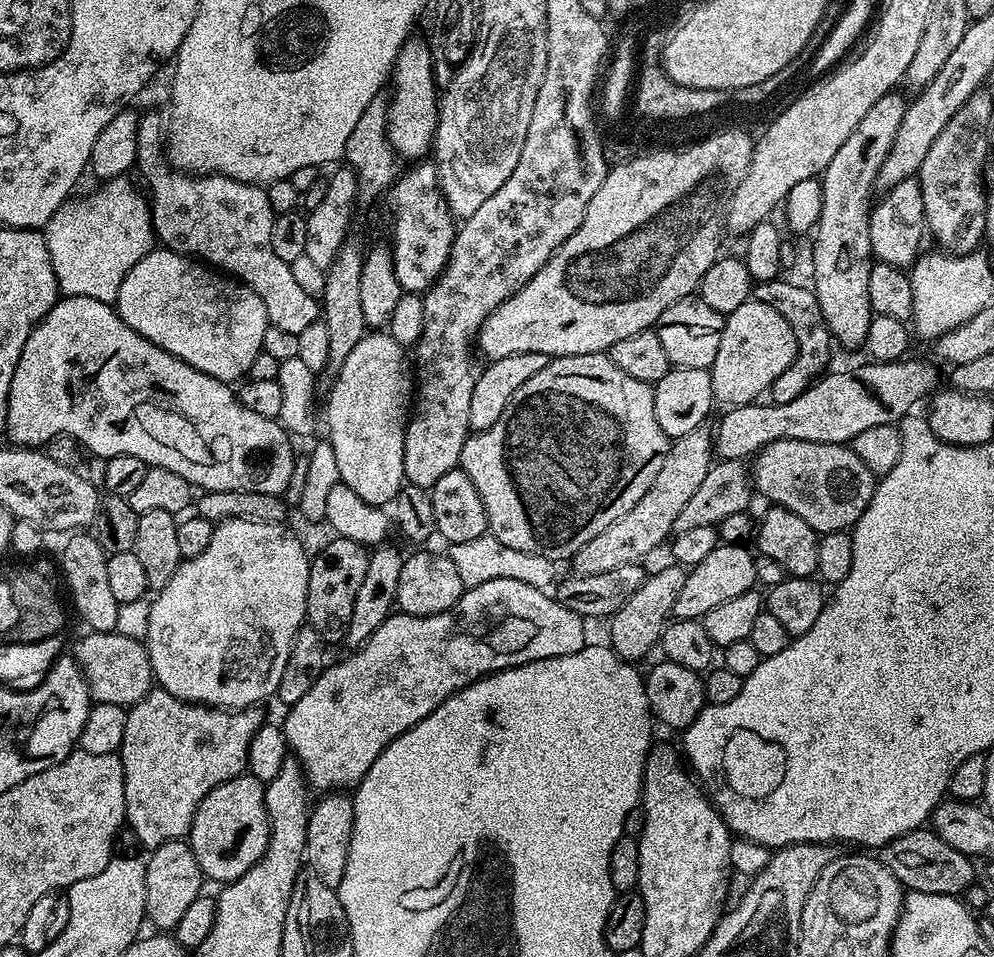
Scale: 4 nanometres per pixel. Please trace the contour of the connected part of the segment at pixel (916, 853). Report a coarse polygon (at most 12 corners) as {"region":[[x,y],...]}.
{"region":[[928,826],[878,858],[908,892],[959,897],[973,861]]}

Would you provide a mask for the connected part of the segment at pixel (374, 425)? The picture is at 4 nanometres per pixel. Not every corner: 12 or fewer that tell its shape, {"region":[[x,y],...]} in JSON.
{"region":[[384,330],[328,392],[339,483],[388,506],[404,487],[409,353]]}

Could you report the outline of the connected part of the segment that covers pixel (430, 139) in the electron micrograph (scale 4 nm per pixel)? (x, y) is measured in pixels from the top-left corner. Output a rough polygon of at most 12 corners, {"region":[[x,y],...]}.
{"region":[[427,39],[390,73],[387,139],[404,162],[429,155],[440,100]]}

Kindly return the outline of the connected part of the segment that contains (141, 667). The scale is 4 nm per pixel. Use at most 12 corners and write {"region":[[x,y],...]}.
{"region":[[85,631],[74,659],[97,704],[154,687],[143,639]]}

